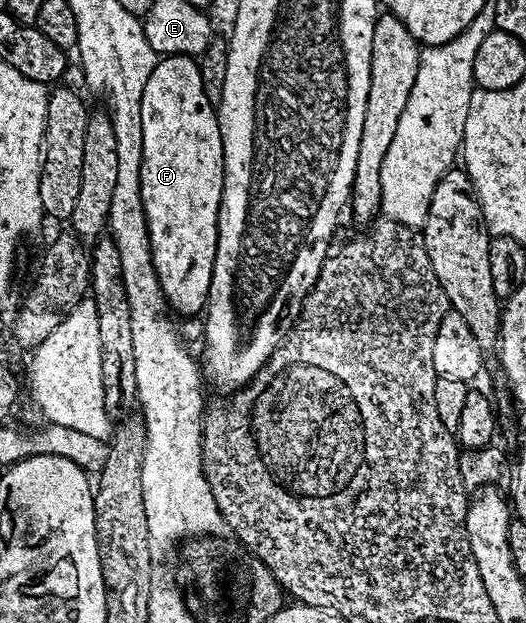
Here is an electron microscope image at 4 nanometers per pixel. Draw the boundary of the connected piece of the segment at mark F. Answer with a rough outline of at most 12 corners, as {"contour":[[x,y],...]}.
{"contour":[[197,60],[140,99],[140,195],[175,314],[201,314],[224,147]]}

